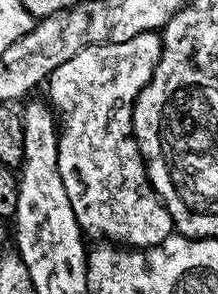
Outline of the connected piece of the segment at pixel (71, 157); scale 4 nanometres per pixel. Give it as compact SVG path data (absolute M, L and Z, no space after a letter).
M152 32L123 43L92 45L51 71L47 88L48 100L59 122L59 175L63 175L63 187L67 190L67 199L71 199L71 211L75 211L75 219L86 238L101 237L97 239L121 247L152 249L174 236L171 215L149 181L145 160L133 134L133 104L151 79L153 66L157 65L160 54L161 38Z

